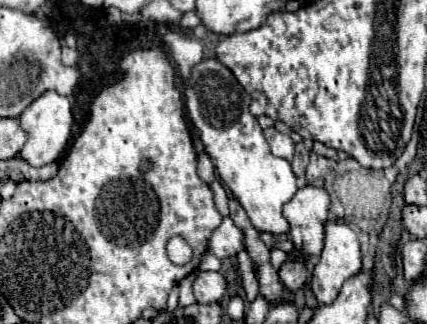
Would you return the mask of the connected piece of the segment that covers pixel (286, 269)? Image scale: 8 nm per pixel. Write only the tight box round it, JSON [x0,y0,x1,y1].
[279,262,307,292]

